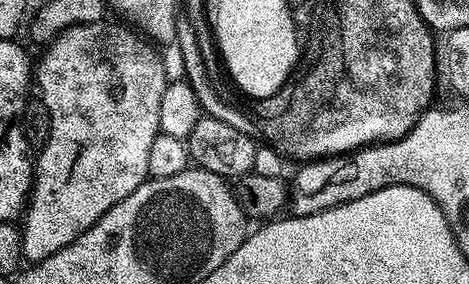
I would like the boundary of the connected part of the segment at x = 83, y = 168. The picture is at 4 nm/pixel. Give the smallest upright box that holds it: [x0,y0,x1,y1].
[20,23,169,261]

